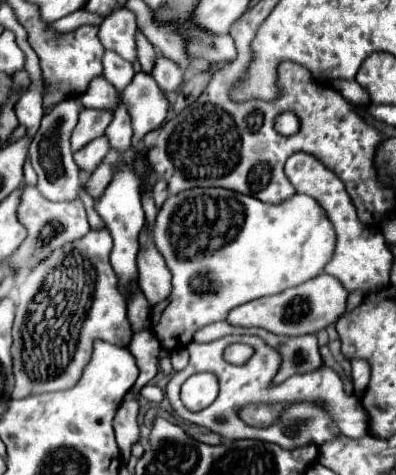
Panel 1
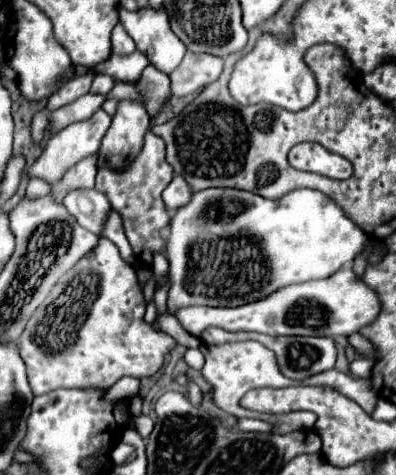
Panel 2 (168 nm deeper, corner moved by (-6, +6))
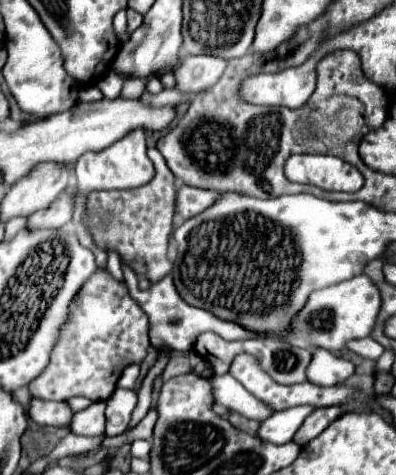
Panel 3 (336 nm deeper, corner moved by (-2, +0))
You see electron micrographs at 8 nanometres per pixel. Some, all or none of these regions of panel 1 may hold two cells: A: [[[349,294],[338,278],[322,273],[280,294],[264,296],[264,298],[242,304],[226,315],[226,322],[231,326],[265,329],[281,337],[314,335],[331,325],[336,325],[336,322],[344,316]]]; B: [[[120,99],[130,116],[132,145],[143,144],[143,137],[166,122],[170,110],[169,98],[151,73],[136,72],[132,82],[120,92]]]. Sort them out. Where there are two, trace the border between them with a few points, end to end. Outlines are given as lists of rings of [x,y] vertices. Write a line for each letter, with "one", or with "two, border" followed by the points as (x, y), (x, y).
A: one
B: one

